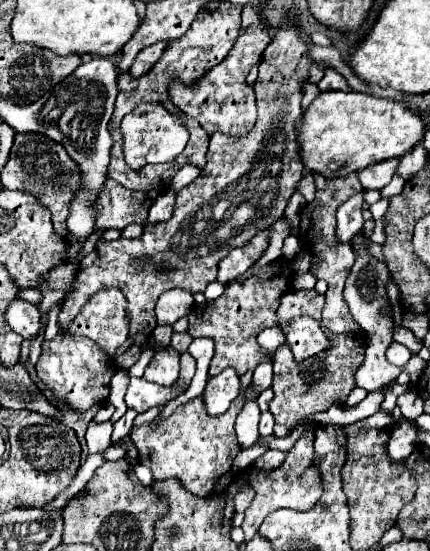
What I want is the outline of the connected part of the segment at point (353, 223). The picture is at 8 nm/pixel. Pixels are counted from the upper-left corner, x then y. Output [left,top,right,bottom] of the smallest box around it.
[338,192,364,242]

